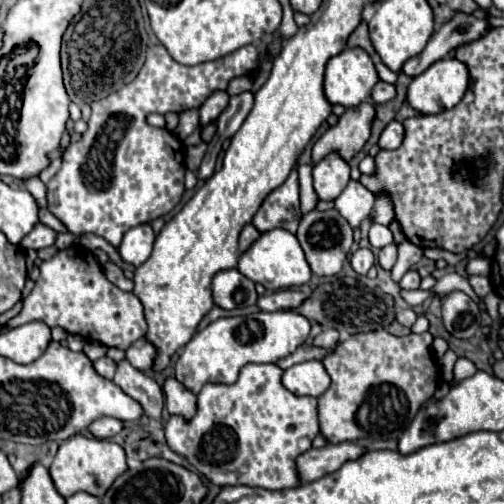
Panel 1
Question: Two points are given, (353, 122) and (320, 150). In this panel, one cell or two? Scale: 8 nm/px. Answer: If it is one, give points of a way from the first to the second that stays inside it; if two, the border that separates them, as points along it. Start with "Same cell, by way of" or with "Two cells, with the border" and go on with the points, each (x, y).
Same cell, by way of (339, 141)

